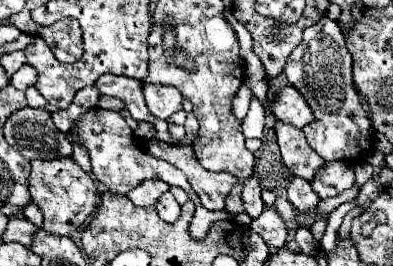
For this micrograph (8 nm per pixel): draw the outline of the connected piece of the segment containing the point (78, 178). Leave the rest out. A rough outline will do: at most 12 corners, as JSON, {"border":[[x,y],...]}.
{"border":[[74,159],[32,161],[42,229],[68,237],[100,199]]}

